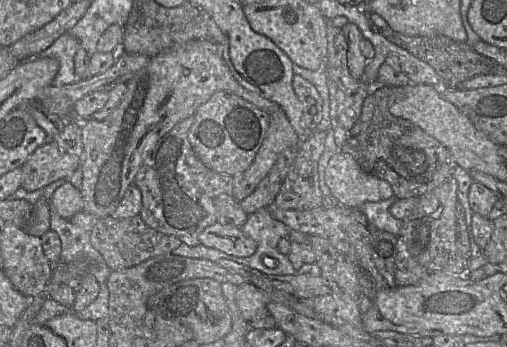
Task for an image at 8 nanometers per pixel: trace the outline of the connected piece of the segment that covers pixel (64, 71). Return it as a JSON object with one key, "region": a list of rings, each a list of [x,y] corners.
{"region":[[[65,32],[38,55],[39,57],[55,58],[59,62],[59,69],[52,85],[63,86],[76,81],[74,57],[79,46],[78,39],[69,32]]]}

